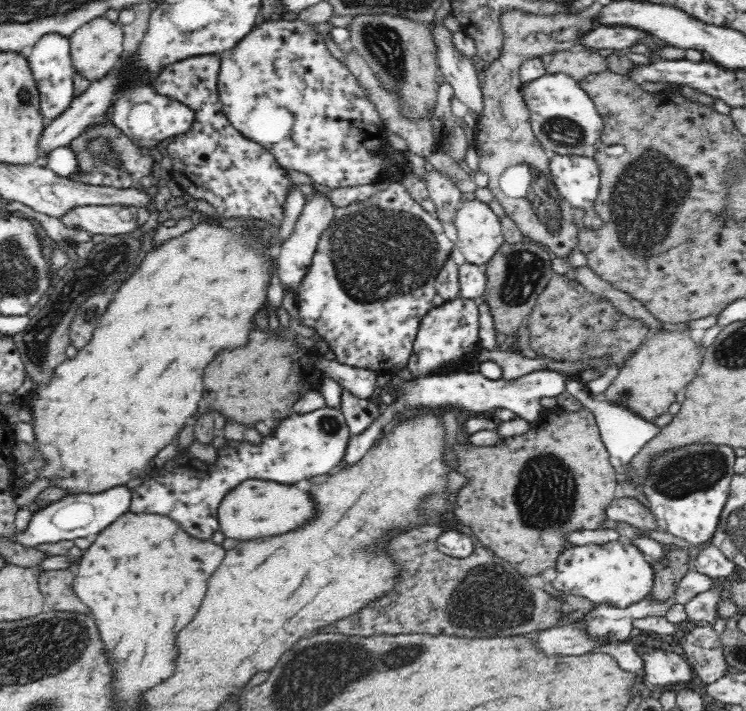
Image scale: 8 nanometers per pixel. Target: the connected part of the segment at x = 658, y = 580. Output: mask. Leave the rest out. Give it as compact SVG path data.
M677 547L671 552L671 557L673 564L661 566L654 577L653 587L649 595L652 599L660 602L670 598L677 589L680 580L688 574L688 571L692 570L692 561L690 566L685 566L685 563L690 560L688 549Z

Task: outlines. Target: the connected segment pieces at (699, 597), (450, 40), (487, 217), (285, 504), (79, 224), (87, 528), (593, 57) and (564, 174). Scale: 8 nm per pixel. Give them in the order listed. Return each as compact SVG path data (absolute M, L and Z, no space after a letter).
M714 587L702 594L697 594L684 604L689 622L692 622L693 625L710 623L718 635L722 634L727 627L727 619L715 618L717 604L720 602L719 592L722 592L722 587Z
M437 24L430 33L436 45L439 74L452 85L455 96L479 118L484 110L481 71L455 49L454 35L443 24Z
M472 196L461 201L453 223L457 230L456 244L466 263L486 264L505 241L501 219L487 203Z
M246 480L234 487L219 502L217 517L219 530L228 538L239 541L260 540L260 536L276 536L300 528L314 516L310 496L296 486L274 484L274 481Z
M129 204L78 205L66 211L59 219L67 227L87 230L92 236L116 236L140 228L141 225L137 224L139 210L140 206Z
M120 485L106 489L96 494L82 493L66 495L33 514L23 532L14 532L11 538L16 543L26 547L35 547L38 544L58 542L60 540L74 540L75 538L93 539L106 527L109 527L119 516L130 511L132 489Z
M577 48L543 54L541 61L548 74L564 73L577 82L585 76L609 70L604 56Z
M591 153L586 156L550 156L551 179L558 193L574 210L582 211L586 231L599 229L603 222L593 207L599 191L599 166L595 158Z

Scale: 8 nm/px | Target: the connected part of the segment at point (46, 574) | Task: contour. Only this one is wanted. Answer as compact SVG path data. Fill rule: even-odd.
M70 569L45 570L38 574L39 589L44 595L49 610L90 614L91 610L82 603L73 589L76 572Z

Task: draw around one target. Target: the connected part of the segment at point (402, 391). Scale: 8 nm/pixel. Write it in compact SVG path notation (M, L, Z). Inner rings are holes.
M543 369L526 374L526 376L520 376L520 378L514 380L492 380L479 372L451 372L445 375L419 377L416 380L410 381L402 381L398 376L395 376L387 383L384 394L395 391L398 395L398 398L394 401L396 403L394 405L387 405L385 412L379 414L378 418L364 432L350 437L346 452L344 453L345 463L350 465L360 461L373 442L382 436L380 432L395 421L396 413L403 413L407 409L418 409L424 412L424 410L441 411L444 407L454 407L460 409L461 412L478 415L504 408L511 410L524 418L524 420L532 422L544 411L540 405L541 398L544 398L544 396L556 397L558 394L562 394L568 388L569 381L572 379L577 380L579 383L587 384L592 382L592 380L599 379L604 374L605 372L601 372L601 370L586 370L586 372L580 371L574 375L566 376L557 371Z

